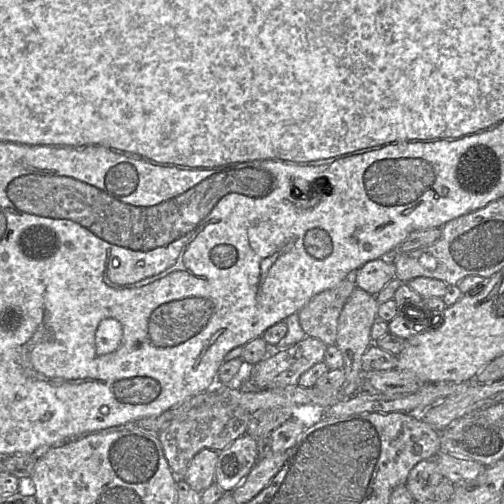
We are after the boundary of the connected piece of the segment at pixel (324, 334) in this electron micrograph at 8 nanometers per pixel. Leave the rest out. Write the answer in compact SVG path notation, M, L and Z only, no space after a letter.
M355 274L335 288L314 297L298 312L299 322L308 337L334 346L337 339L338 319L342 309L356 288Z

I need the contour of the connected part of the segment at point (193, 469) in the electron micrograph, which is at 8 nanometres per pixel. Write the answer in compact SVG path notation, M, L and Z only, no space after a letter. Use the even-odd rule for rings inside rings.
M202 449L193 457L182 479L193 490L200 493L203 492L214 483L217 460L217 451Z

